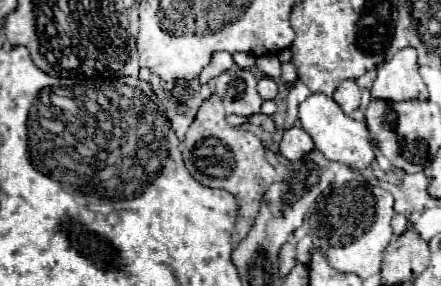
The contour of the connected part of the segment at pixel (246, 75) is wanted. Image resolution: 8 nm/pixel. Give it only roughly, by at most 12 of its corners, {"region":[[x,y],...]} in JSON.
{"region":[[237,66],[215,78],[229,114],[259,114],[255,74]]}

